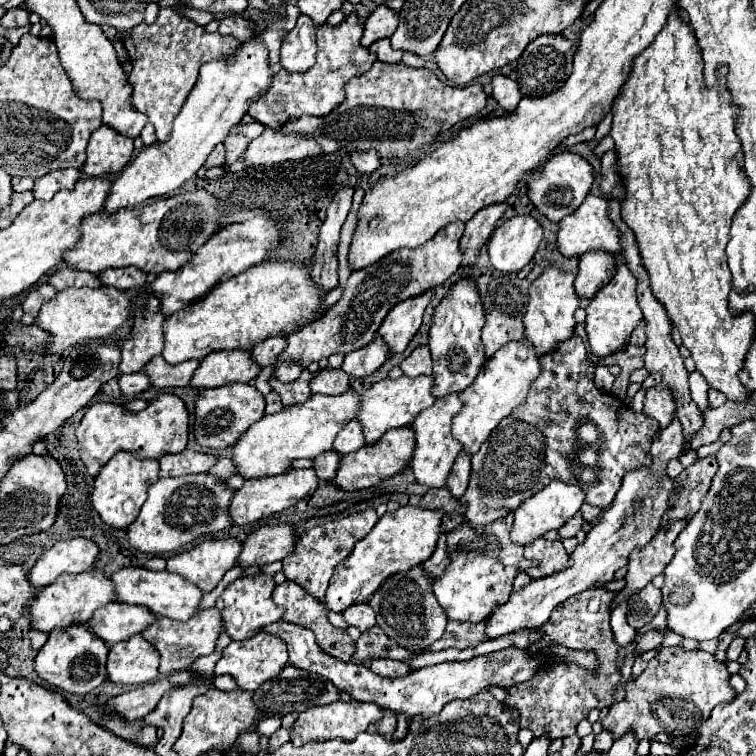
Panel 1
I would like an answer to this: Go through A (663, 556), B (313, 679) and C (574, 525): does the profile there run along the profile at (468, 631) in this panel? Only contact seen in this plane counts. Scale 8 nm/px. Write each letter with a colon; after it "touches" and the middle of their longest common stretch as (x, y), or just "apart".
A: apart
B: apart
C: apart

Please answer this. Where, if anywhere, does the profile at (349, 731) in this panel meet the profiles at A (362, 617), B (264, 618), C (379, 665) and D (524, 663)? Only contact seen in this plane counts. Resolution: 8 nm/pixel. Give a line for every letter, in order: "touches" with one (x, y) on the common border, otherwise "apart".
A: apart
B: apart
C: apart
D: touches (369, 702)

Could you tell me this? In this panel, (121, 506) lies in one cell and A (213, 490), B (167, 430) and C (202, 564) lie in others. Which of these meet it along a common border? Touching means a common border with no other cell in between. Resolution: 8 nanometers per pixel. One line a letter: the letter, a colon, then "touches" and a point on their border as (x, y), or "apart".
A: touches (142, 503)
B: touches (130, 454)
C: apart

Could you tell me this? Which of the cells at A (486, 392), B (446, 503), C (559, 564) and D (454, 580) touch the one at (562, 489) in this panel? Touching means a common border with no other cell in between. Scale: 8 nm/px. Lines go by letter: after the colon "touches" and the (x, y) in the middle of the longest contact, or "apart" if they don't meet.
A: apart
B: apart
C: touches (534, 540)
D: touches (510, 532)

